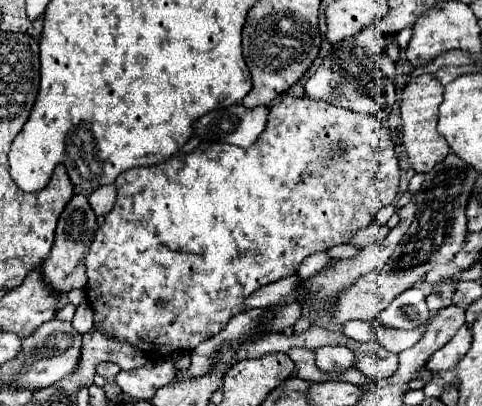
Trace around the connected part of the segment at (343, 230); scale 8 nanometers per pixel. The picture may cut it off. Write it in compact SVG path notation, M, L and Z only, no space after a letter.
M283 94L279 96L279 102L269 110L267 128L261 132L261 136L253 146L239 148L231 144L211 144L209 148L197 148L185 156L171 156L167 162L161 162L155 166L131 168L117 176L115 186L117 186L117 204L111 210L111 214L105 216L105 224L99 226L95 240L89 248L89 256L85 258L85 268L87 268L85 292L87 292L89 306L93 308L93 328L105 332L115 340L129 342L137 350L141 350L147 358L155 360L155 358L169 356L177 350L187 350L187 352L195 350L201 342L221 332L235 314L241 314L243 312L241 304L257 288L295 274L301 262L317 250L329 250L339 244L349 244L353 234L365 228L373 220L375 212L393 204L399 188L399 166L395 160L389 128L385 128L383 122L377 120L377 116L357 114L327 102L315 102L309 98L295 98L295 96Z

